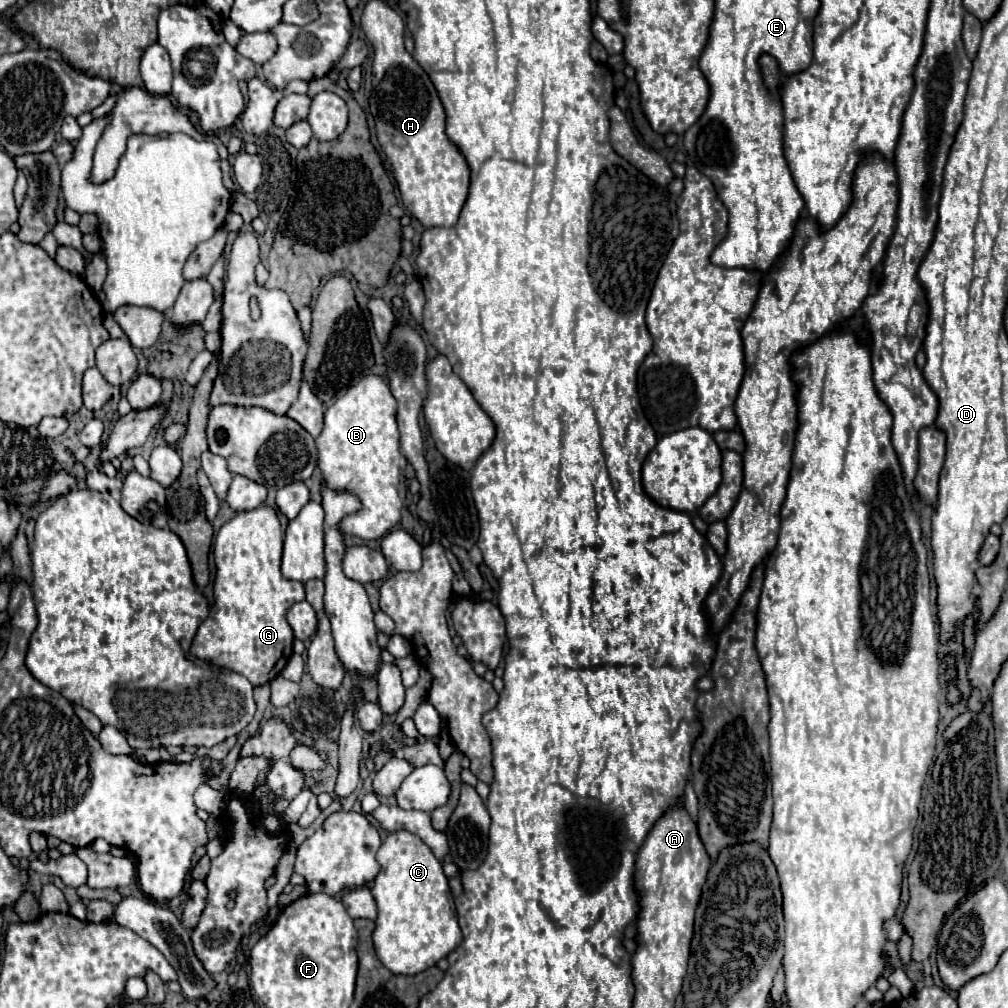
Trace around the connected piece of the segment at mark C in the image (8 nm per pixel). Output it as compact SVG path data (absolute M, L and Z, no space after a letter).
M401 830L387 836L377 852L381 872L375 876L371 894L377 902L373 946L381 964L393 974L413 976L453 952L463 934L457 922L453 894L431 848L415 834Z

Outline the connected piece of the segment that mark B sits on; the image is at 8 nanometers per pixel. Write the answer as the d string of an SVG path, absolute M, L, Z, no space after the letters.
M365 376L325 412L325 428L315 438L323 482L335 492L351 492L361 500L361 508L339 522L341 532L347 536L377 540L401 520L403 500L399 496L399 482L407 460L399 452L395 412L397 402L391 388L379 376Z

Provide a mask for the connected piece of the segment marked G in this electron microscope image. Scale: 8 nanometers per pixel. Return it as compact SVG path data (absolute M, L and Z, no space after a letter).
M269 506L237 512L221 526L213 546L215 602L191 644L195 658L243 674L253 686L281 674L293 654L293 630L285 614L295 602L305 600L303 584L281 576L281 550L283 530L277 512Z

